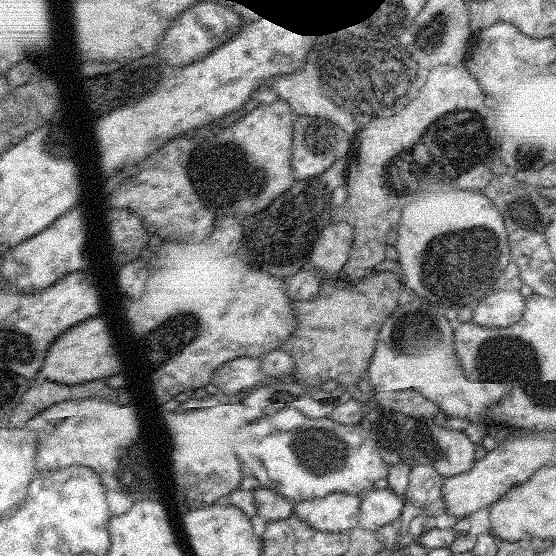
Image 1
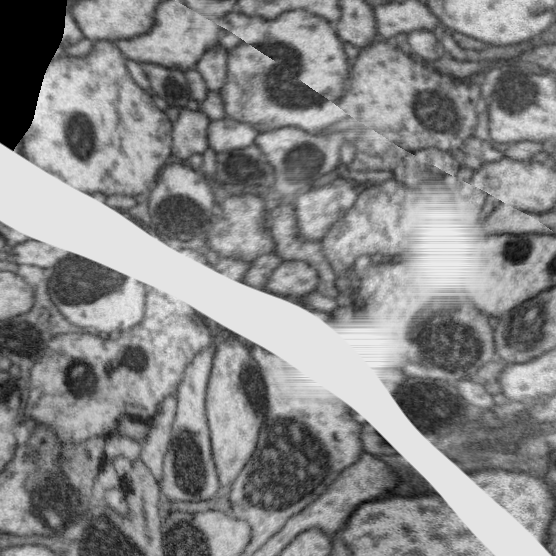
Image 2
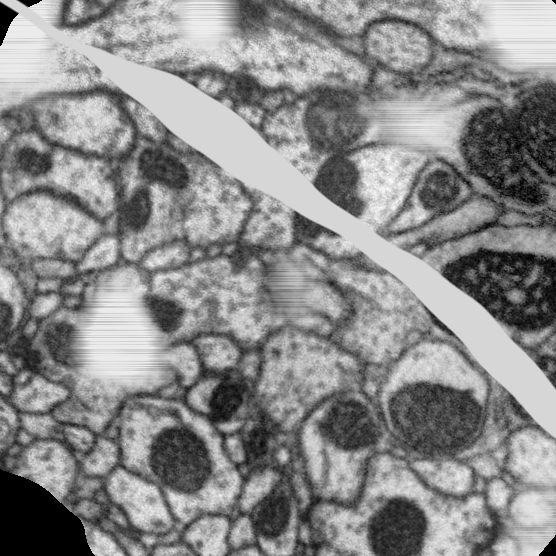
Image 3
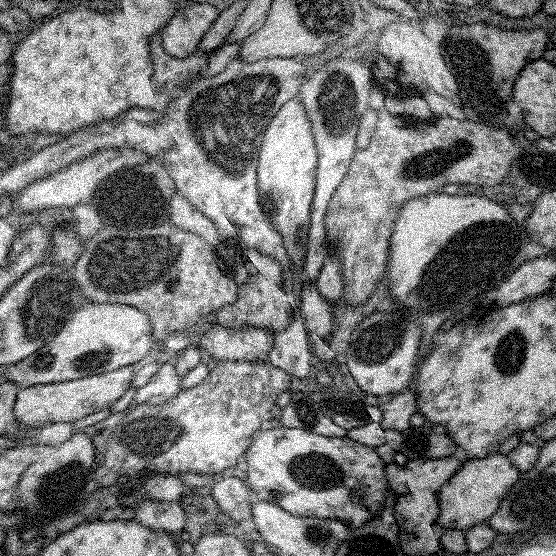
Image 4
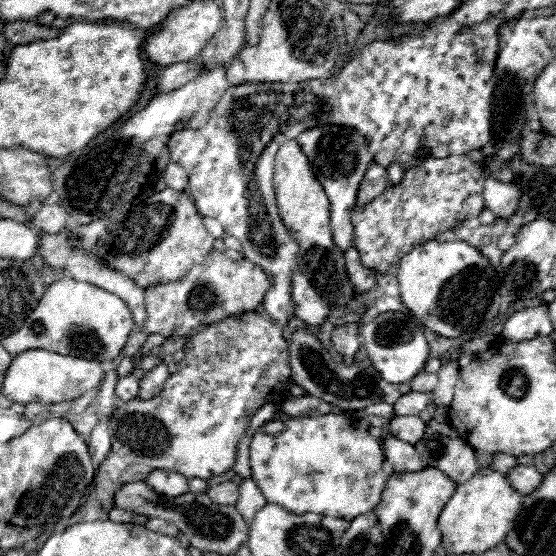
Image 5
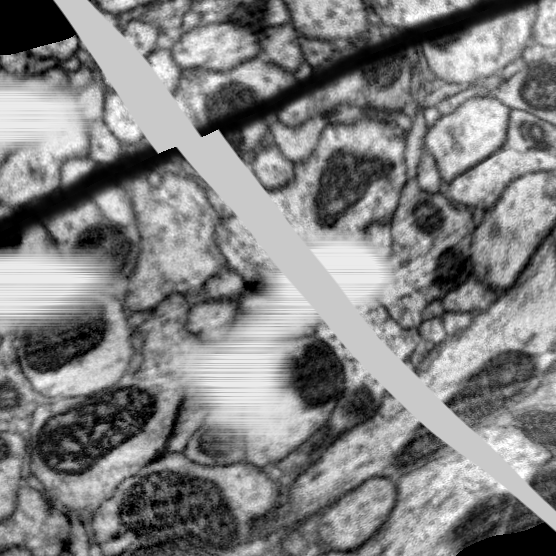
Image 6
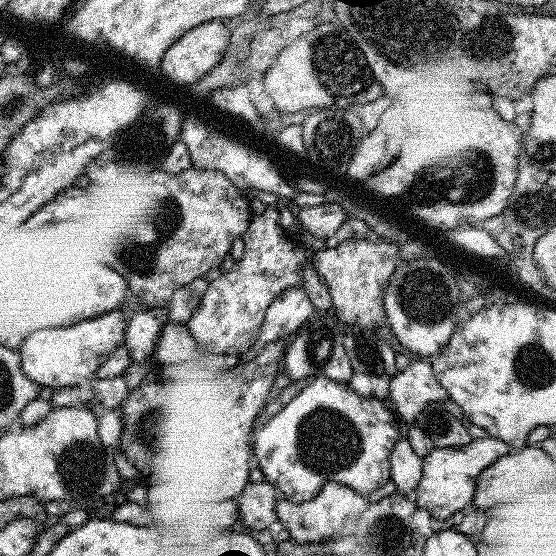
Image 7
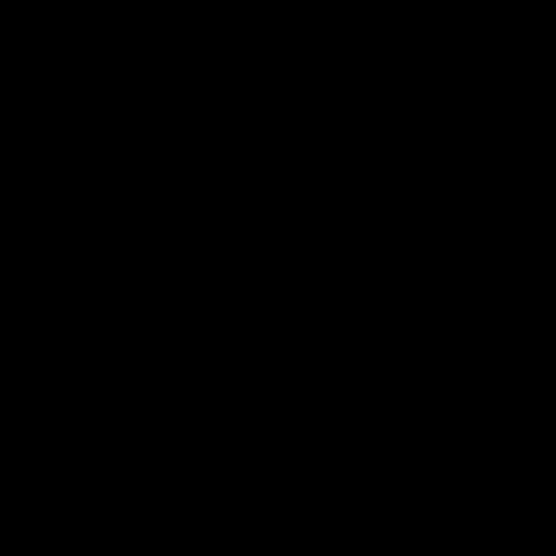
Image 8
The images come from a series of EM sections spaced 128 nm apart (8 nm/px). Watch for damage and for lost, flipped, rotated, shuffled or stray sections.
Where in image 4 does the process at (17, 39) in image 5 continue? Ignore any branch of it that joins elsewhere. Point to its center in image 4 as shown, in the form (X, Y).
(15, 20)

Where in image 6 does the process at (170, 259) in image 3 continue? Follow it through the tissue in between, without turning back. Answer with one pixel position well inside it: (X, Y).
(378, 241)

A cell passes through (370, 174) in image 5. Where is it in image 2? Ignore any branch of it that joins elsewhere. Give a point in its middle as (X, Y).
(151, 453)

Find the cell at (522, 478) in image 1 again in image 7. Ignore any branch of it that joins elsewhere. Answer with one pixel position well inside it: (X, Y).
(451, 475)

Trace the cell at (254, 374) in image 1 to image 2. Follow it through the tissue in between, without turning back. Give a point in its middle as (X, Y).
(321, 206)

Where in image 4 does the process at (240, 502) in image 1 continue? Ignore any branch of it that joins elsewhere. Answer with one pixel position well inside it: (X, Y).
(170, 517)

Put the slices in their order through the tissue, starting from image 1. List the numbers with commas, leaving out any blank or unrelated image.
1, 6, 3, 7, 2, 4, 5

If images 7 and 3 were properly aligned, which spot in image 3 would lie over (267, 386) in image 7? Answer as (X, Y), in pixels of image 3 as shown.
(163, 384)

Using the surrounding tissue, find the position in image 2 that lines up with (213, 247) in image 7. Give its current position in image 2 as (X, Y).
(395, 284)

